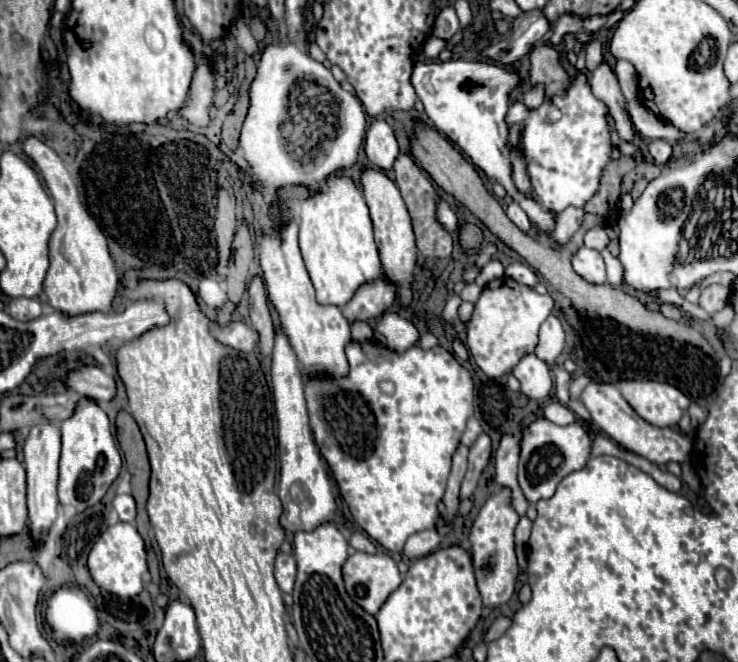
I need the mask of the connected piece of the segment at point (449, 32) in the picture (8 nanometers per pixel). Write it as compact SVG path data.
M447 6L439 12L439 16L435 18L435 26L433 26L433 36L441 38L441 40L449 40L459 28L459 20L455 14L455 8Z

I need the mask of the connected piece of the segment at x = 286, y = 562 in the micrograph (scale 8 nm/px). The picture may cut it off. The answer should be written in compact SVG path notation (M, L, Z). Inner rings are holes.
M279 552L277 558L275 558L275 578L277 578L277 584L279 584L281 592L291 592L293 590L295 574L297 574L297 564L295 564L293 554Z

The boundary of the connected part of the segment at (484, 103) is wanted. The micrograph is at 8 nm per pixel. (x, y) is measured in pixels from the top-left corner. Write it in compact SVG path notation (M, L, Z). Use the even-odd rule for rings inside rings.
M449 60L449 62L417 62L413 68L413 88L419 100L425 104L425 112L435 128L449 136L475 166L479 166L491 180L505 186L507 194L521 204L543 234L553 228L553 212L543 210L533 198L525 198L517 192L511 178L511 152L509 152L509 128L505 124L505 114L509 106L509 92L519 86L519 70L515 66L501 66L495 62L469 62L469 60Z

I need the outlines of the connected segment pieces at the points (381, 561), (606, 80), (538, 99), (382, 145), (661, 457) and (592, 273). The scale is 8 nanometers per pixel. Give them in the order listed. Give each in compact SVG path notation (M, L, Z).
M355 552L347 558L343 578L349 596L373 616L403 582L397 562L389 554L365 552Z
M605 60L591 72L591 88L593 88L593 94L609 106L609 116L615 122L615 132L619 134L619 138L633 142L635 130L629 118L629 112L625 108L625 98L617 80L617 74Z
M535 84L523 94L523 102L527 104L527 108L537 108L543 102L543 98L545 98L545 86L543 84Z
M373 120L367 130L367 142L365 152L371 164L375 164L381 170L389 170L399 154L397 138L393 128L385 120Z
M589 382L585 390L581 392L581 402L589 410L593 424L597 424L607 436L611 436L617 444L623 448L651 460L653 464L667 464L667 462L685 462L691 458L691 446L689 438L679 434L673 428L657 428L649 422L645 422L621 396L621 392L611 382Z
M581 246L571 256L571 264L573 264L573 270L579 276L583 276L587 282L591 282L591 284L605 284L607 282L605 264L603 264L603 258L601 258L601 254L597 250Z

